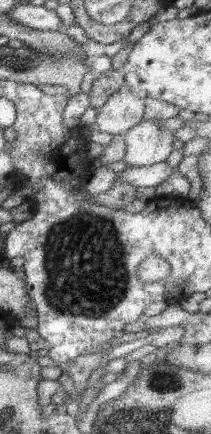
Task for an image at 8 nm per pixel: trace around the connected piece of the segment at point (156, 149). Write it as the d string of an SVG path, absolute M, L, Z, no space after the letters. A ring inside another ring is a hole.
M160 118L142 120L122 136L126 143L123 161L129 167L148 167L166 161L173 149L174 137L160 125Z

